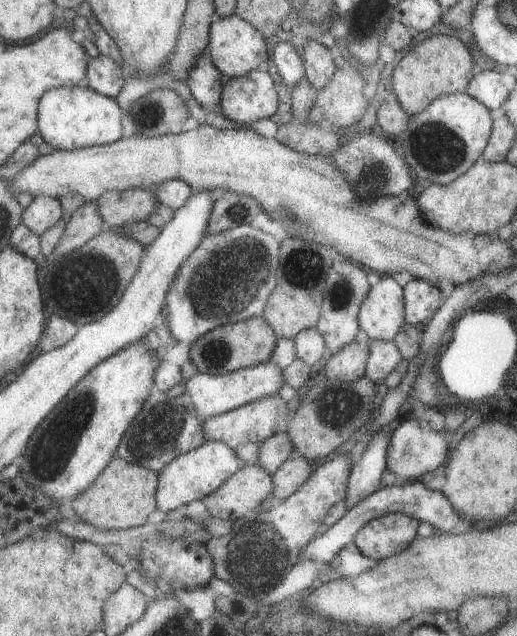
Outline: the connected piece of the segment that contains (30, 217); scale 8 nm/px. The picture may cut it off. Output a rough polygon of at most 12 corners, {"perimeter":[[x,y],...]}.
{"perimeter":[[35,197],[24,208],[22,221],[43,234],[62,218],[58,198]]}

